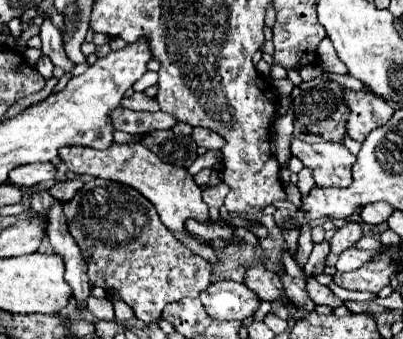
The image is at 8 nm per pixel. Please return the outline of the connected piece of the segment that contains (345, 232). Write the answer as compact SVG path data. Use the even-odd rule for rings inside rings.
M346 223L342 229L338 229L334 233L334 237L330 239L330 253L326 257L326 265L334 267L334 263L338 261L338 255L348 249L348 247L354 247L354 243L362 237L362 229L360 229L360 223Z

